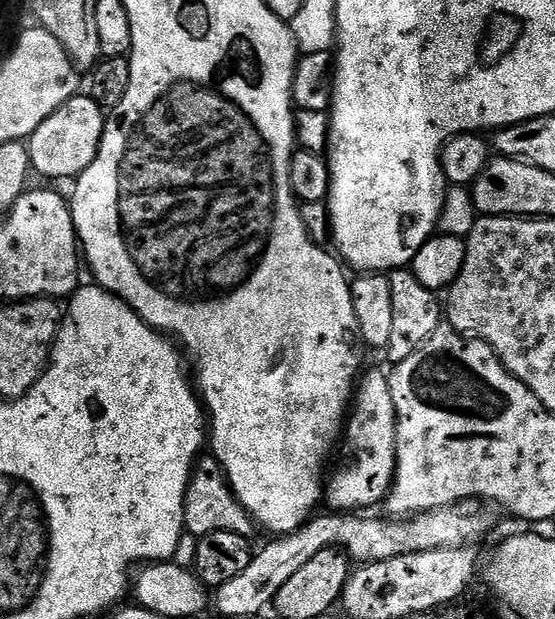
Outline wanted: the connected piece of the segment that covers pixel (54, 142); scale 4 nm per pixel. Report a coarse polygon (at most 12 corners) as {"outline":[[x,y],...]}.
{"outline":[[70,97],[27,139],[41,177],[76,179],[95,159],[107,120]]}

